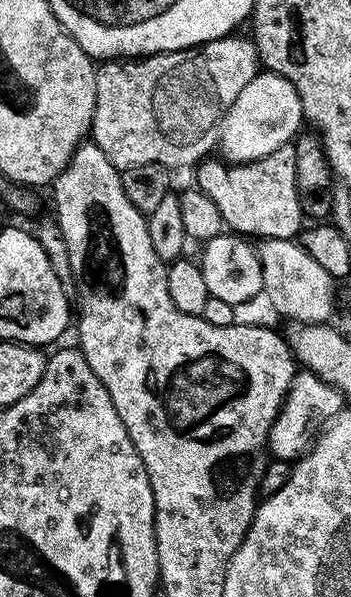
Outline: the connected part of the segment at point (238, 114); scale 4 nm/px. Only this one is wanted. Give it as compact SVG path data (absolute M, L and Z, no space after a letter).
M258 72L250 84L238 92L238 100L228 109L218 131L218 150L227 161L253 162L262 156L270 156L280 146L291 143L301 133L300 122L305 121L302 100L282 76L271 72Z

